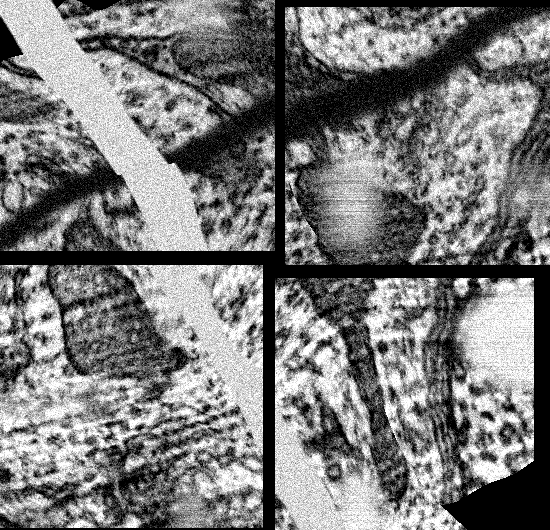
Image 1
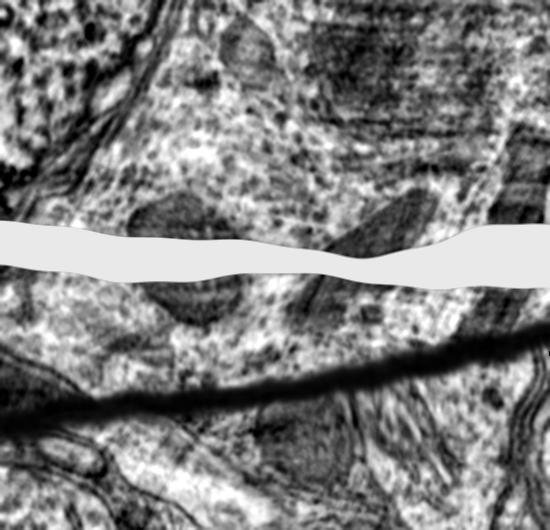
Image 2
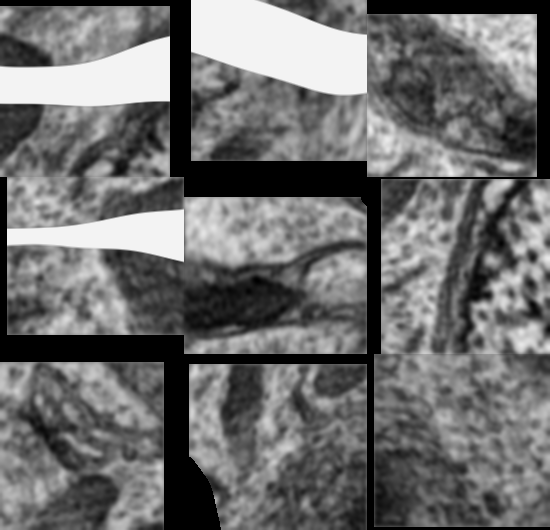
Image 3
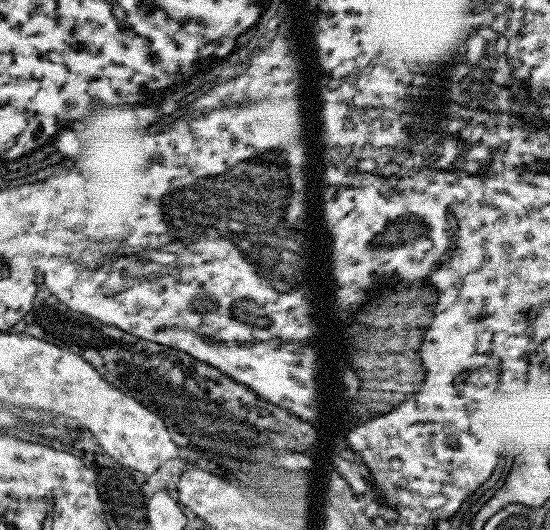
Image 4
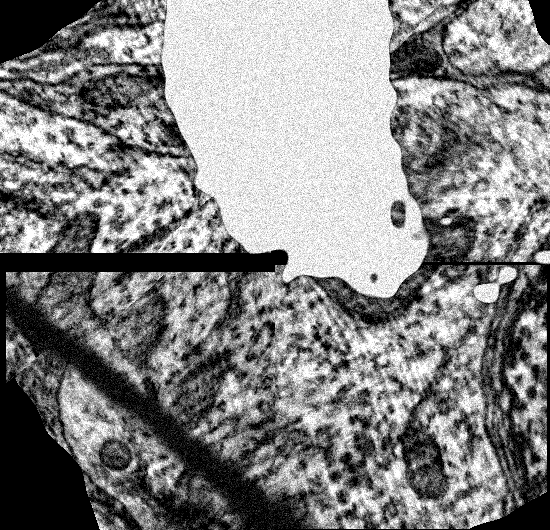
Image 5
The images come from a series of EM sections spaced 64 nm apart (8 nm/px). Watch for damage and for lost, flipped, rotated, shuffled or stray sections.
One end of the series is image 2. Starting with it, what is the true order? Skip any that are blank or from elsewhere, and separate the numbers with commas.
2, 3, 5, 4, 1

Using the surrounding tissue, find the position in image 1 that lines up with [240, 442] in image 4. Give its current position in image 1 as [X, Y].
[249, 48]

